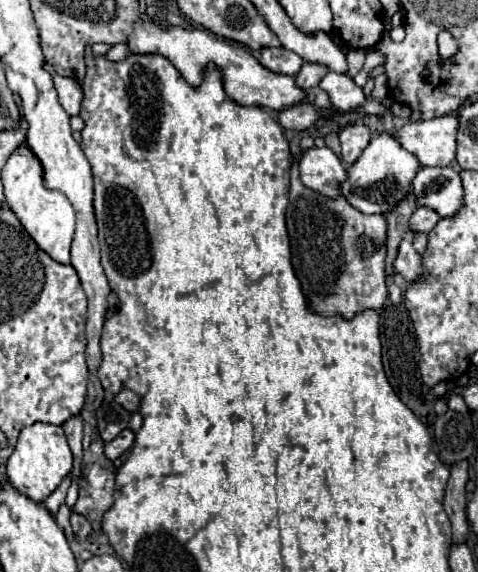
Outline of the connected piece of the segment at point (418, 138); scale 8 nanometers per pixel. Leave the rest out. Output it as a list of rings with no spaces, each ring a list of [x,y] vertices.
[[[443,115],[431,121],[411,121],[395,137],[423,167],[447,167],[455,161],[457,127],[459,115]]]

